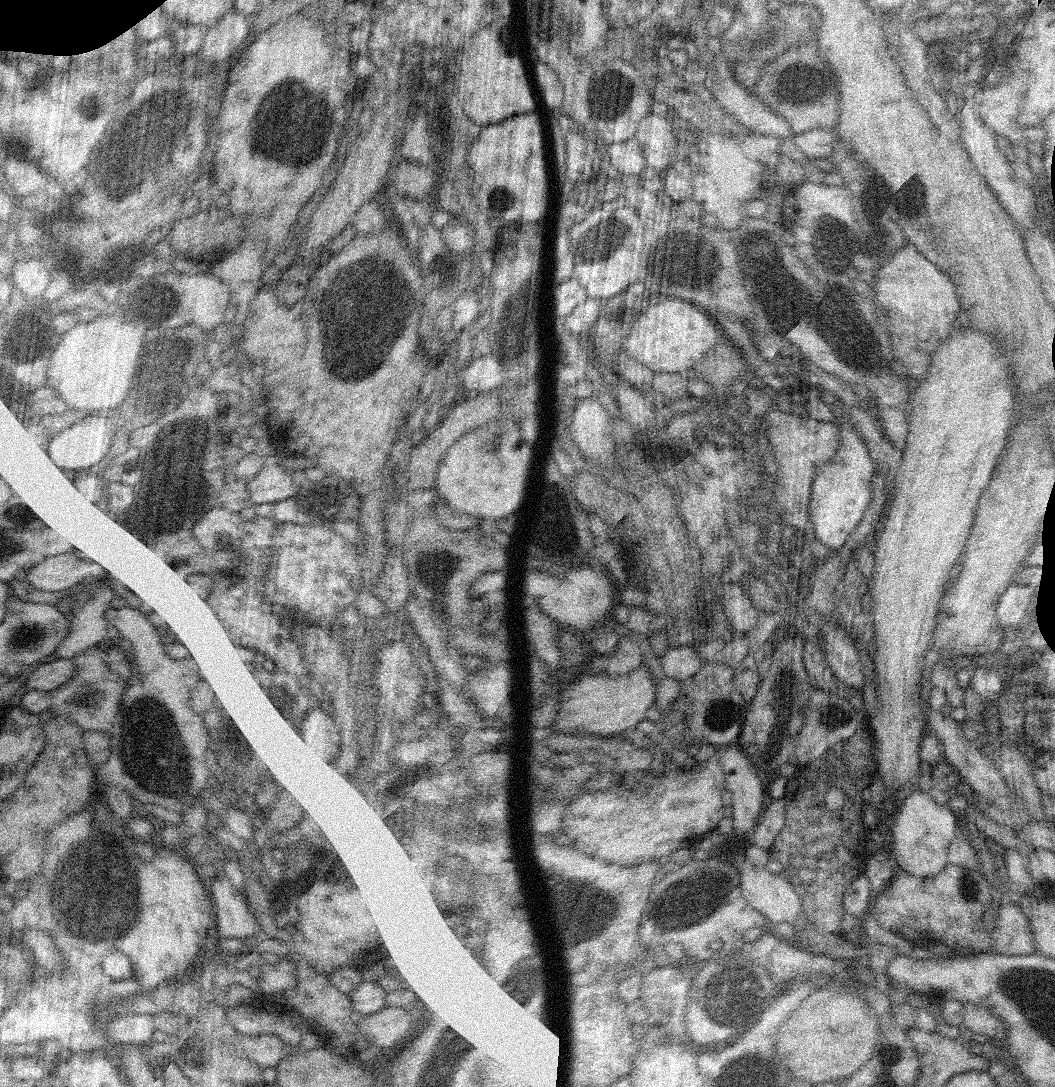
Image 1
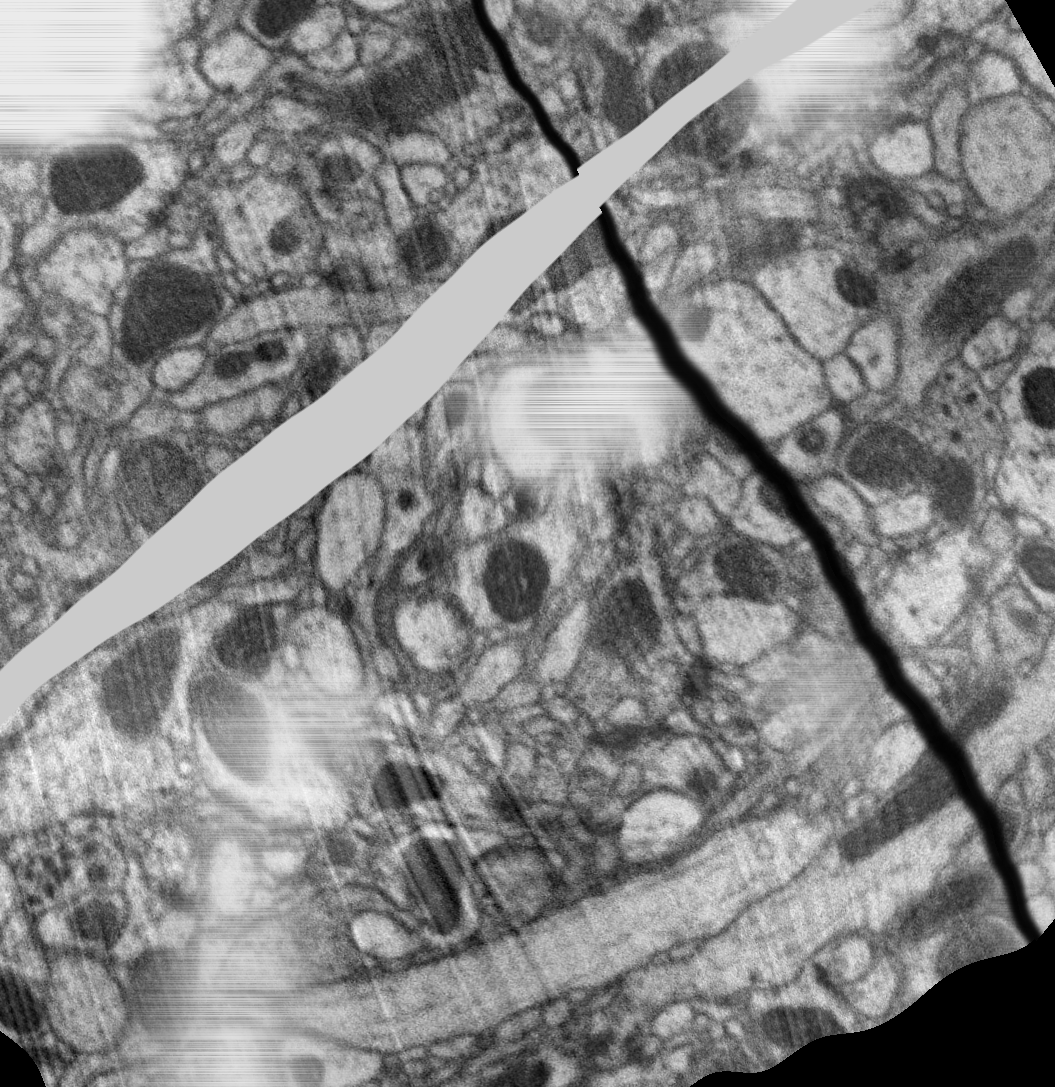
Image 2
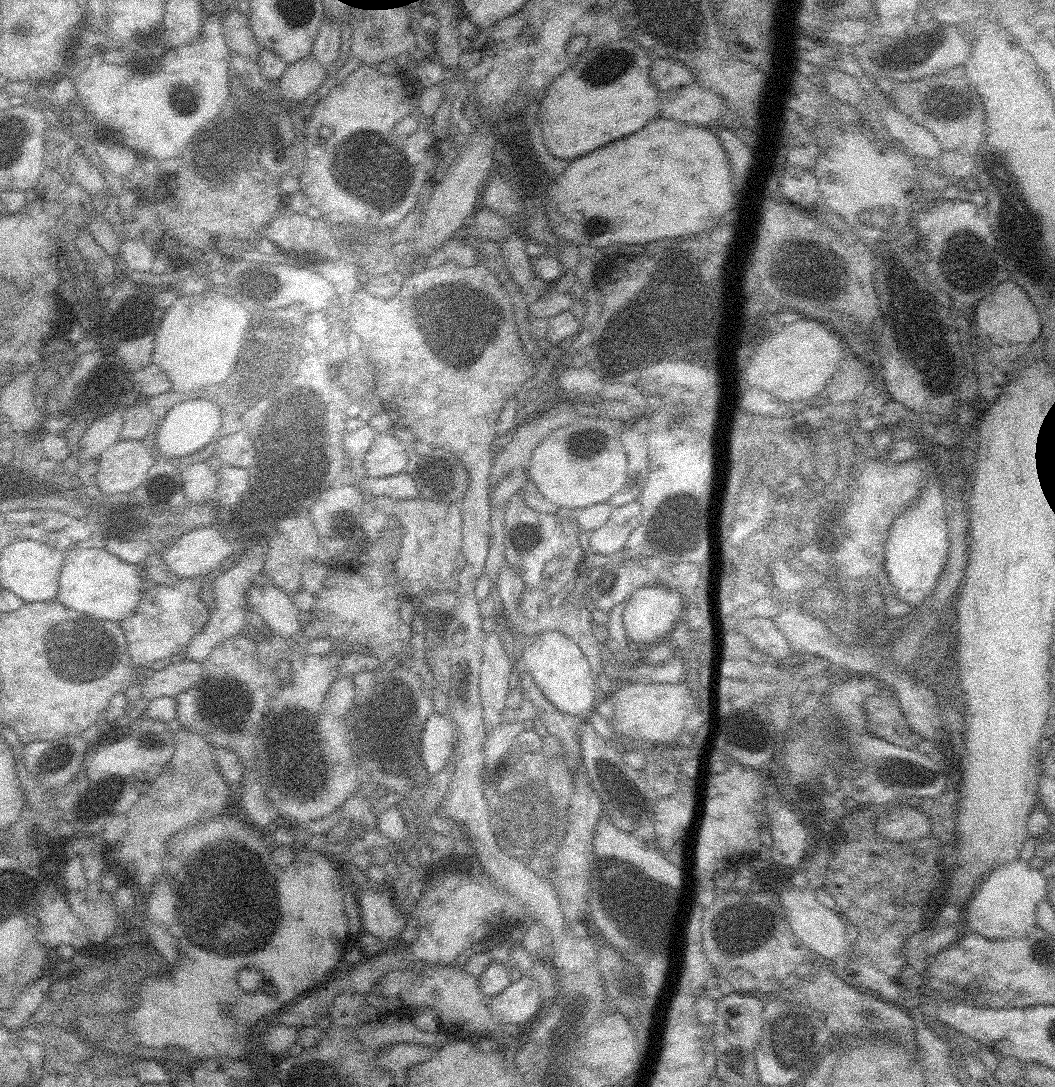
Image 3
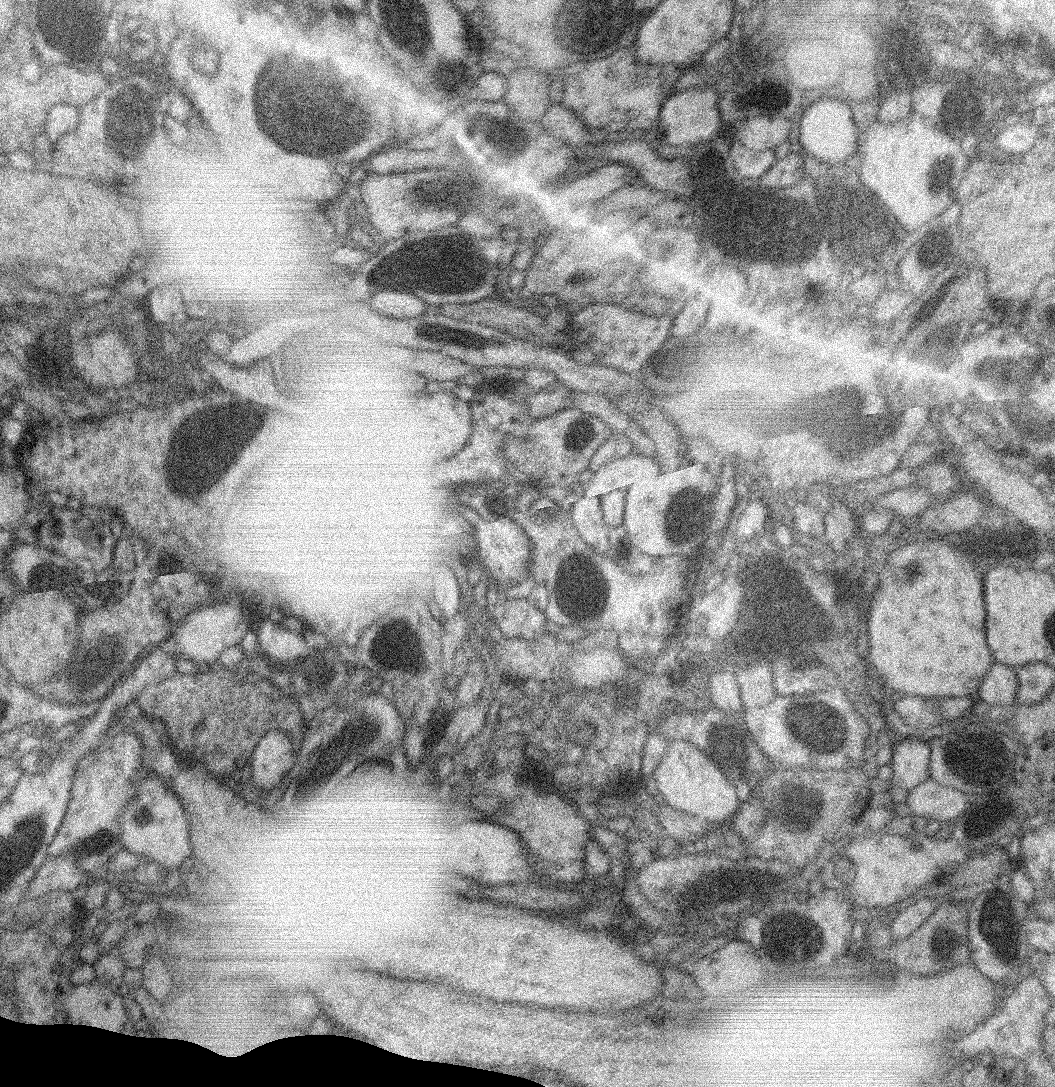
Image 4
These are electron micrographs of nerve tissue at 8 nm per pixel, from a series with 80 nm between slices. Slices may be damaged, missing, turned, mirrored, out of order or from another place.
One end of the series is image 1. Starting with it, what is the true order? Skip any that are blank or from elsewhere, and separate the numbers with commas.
1, 3, 4, 2

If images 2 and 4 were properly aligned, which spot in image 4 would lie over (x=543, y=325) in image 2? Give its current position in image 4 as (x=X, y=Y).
(x=698, y=450)

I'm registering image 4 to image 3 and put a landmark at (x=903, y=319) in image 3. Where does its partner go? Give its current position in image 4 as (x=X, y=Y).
(x=740, y=875)

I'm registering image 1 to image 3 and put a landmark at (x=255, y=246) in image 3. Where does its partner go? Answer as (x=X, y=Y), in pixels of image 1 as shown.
(x=155, y=258)

